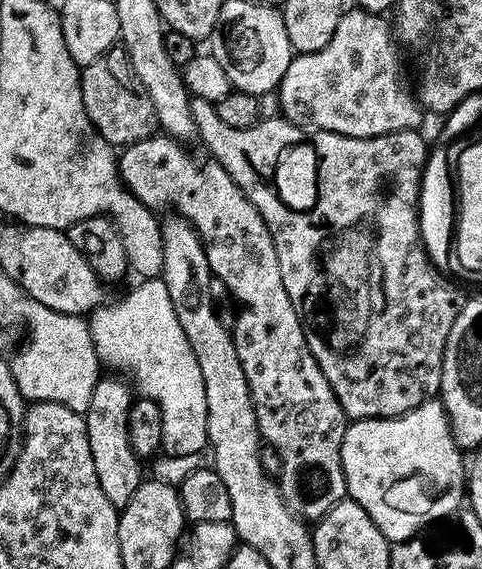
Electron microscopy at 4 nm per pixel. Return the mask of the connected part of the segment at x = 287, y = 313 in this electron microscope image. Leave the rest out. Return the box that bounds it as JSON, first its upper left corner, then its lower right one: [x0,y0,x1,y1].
[117,135,349,523]

